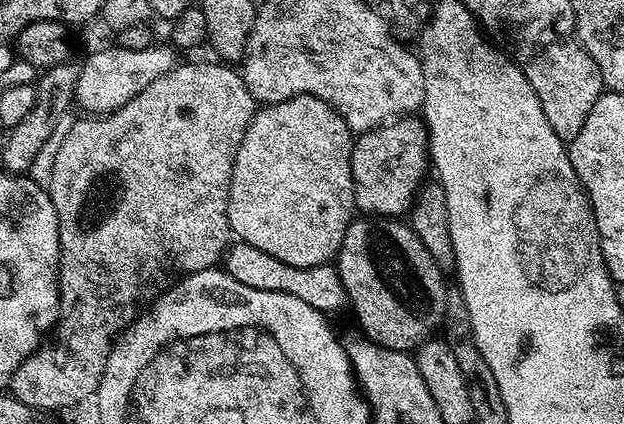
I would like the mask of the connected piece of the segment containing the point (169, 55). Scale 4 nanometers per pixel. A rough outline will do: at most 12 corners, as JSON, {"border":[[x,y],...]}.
{"border":[[171,46],[104,47],[80,67],[89,116],[126,105],[177,66]]}

